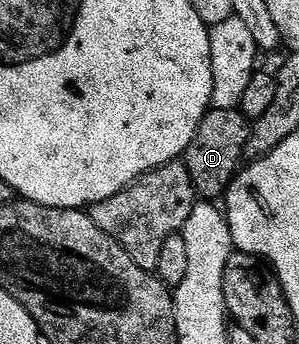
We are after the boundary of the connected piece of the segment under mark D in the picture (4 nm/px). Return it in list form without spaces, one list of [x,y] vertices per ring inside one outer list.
[[[212,108],[203,117],[197,128],[197,136],[193,136],[185,155],[189,176],[193,180],[196,195],[200,199],[219,200],[226,195],[247,153],[252,125],[252,119],[245,117],[240,109],[217,110]]]

